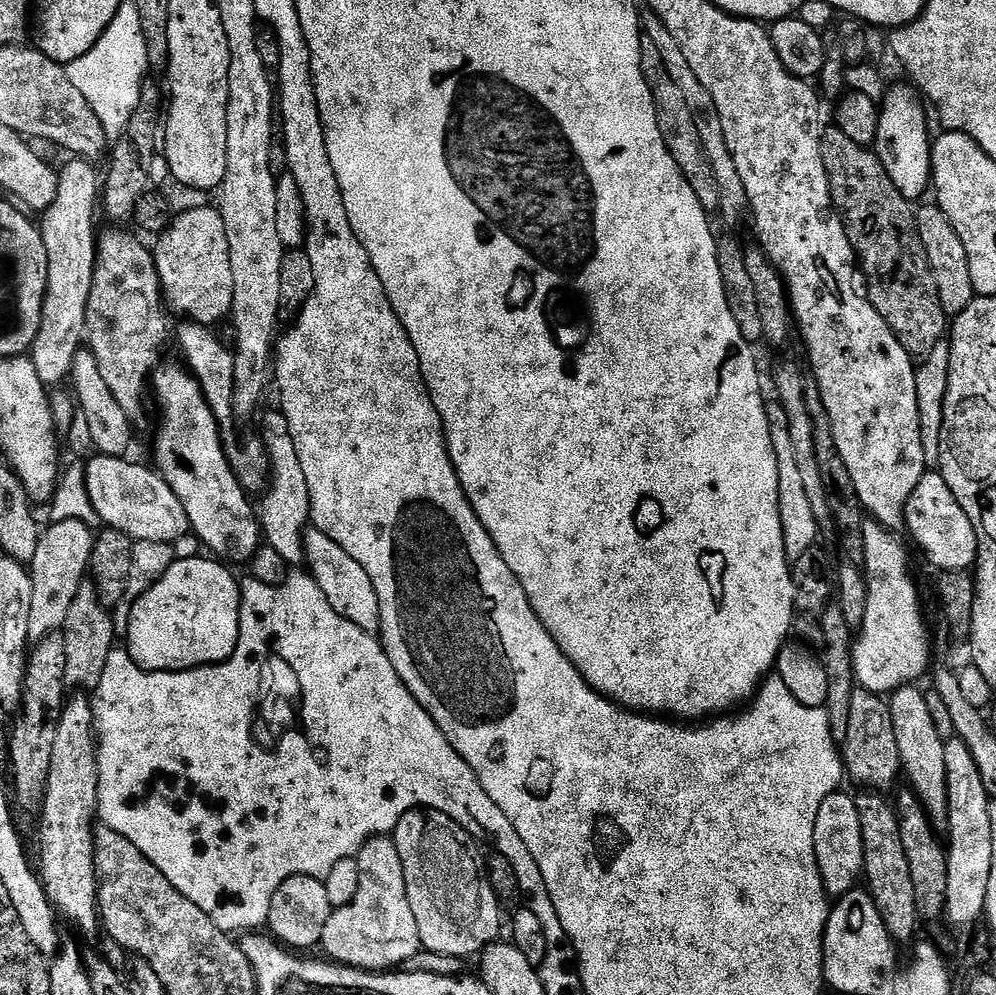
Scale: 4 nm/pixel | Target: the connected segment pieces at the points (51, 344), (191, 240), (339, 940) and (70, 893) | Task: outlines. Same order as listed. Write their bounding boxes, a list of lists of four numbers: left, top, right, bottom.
[[30,158,102,386],[154,207,234,326],[323,836,421,972],[38,694,98,928]]

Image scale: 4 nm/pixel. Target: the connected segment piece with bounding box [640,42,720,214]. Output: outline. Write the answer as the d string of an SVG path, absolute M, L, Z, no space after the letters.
M648 42L641 47L640 53L642 54L642 70L652 91L662 138L666 142L674 162L678 162L686 182L690 182L694 194L698 194L698 202L702 202L702 206L709 214L719 213L718 178L714 178L714 170L710 170L710 162L702 150L702 138L698 136L698 126L696 125L696 113L692 111L690 102L686 102L686 94L682 94L682 90L678 90L678 82L674 82L674 78L670 78L668 67L665 66L660 51L651 42Z

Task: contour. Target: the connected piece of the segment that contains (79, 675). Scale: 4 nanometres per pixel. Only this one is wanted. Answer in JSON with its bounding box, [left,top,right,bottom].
[62,582,118,690]

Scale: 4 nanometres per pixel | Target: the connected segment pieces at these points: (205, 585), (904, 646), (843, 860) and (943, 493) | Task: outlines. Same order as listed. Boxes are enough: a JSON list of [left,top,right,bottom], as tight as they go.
[[126,555,240,672],[852,519,932,694],[814,790,864,898],[904,471,978,573]]

